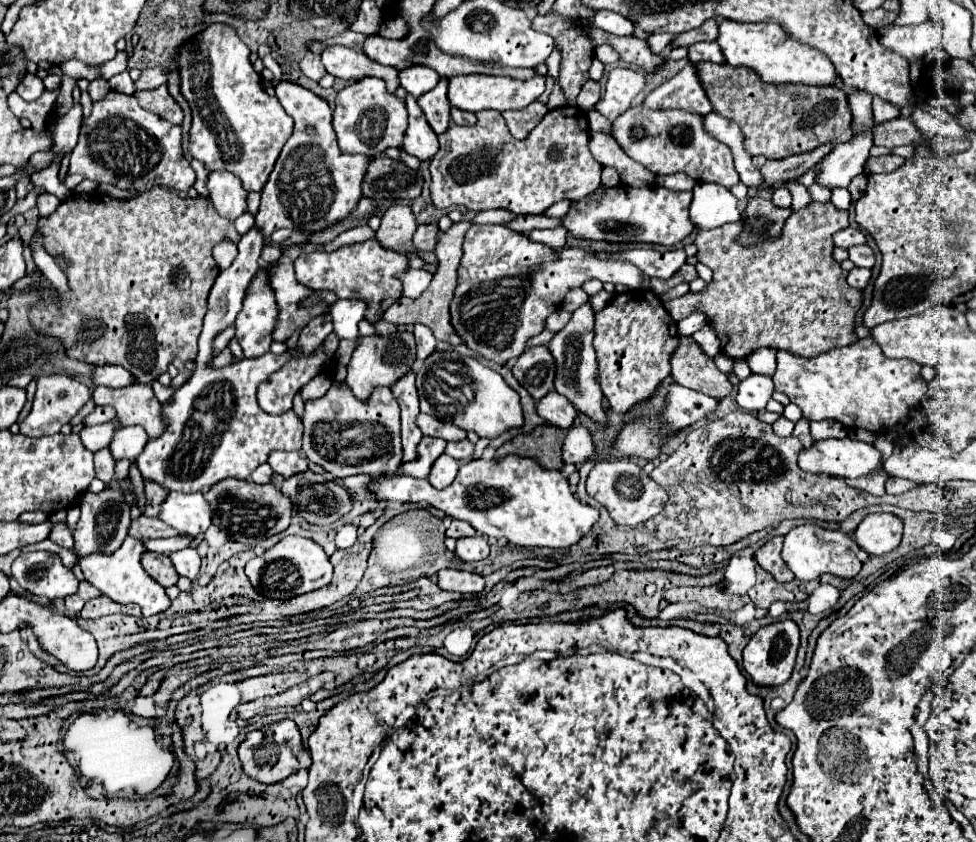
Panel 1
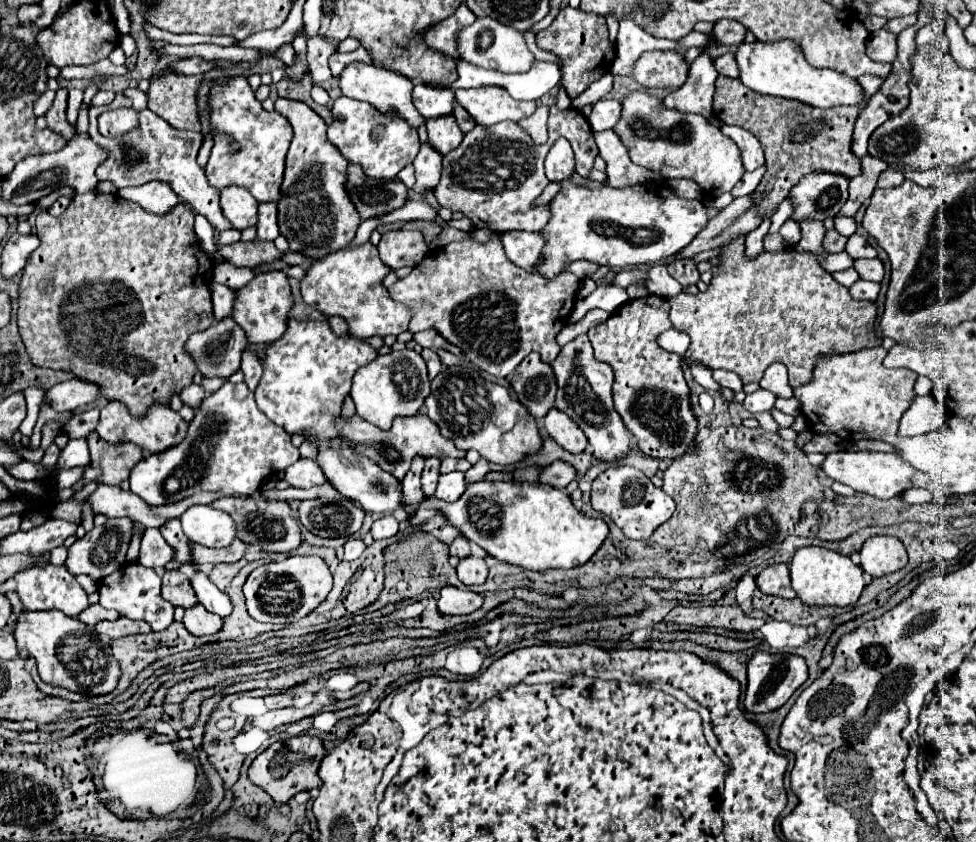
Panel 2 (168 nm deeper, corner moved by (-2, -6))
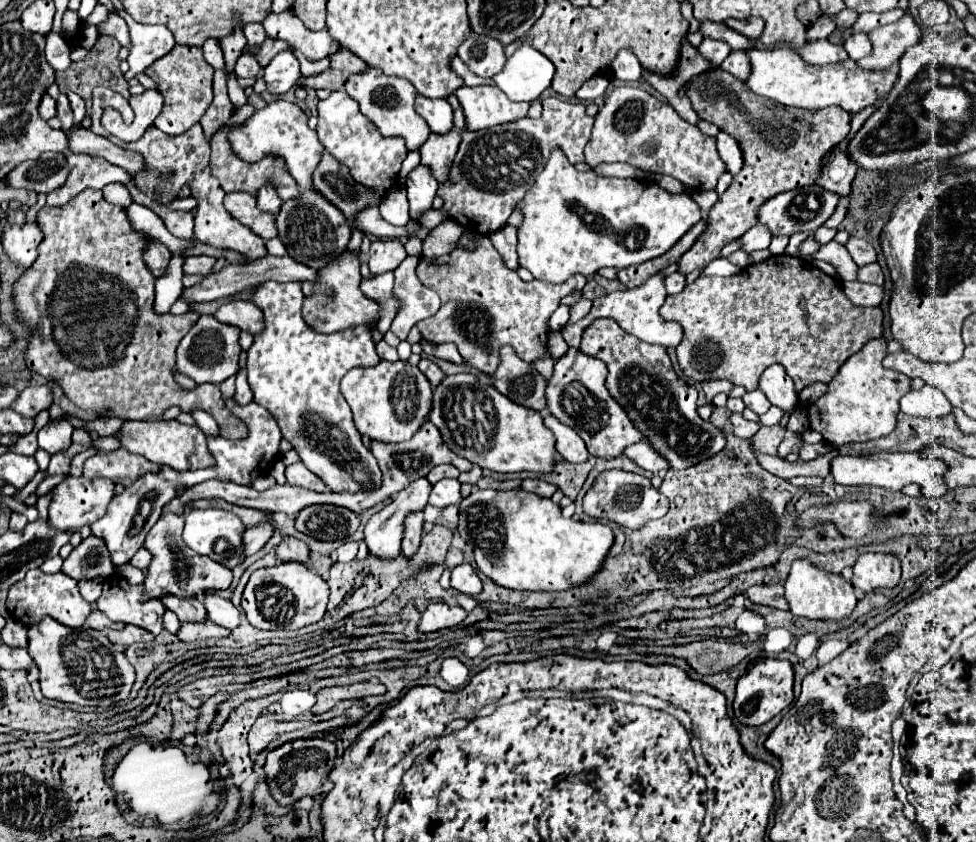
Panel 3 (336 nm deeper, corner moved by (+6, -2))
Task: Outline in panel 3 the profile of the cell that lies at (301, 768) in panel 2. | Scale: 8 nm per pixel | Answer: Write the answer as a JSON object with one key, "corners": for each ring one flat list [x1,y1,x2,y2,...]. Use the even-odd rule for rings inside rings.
{"corners":[[300,738,284,742,282,746,270,750,264,764,264,772,272,798,282,806,290,806,302,796,326,794,332,788,330,780,326,778,326,772,330,772,334,760,336,760,336,746,330,740,320,740,320,738]]}

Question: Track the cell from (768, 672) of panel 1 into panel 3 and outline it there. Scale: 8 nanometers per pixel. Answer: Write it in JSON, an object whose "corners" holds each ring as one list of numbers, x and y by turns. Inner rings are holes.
{"corners":[[758,658,746,674,740,676,736,684,736,700,734,700,734,714,736,720,748,726,760,726,768,722,772,716,782,712,794,698,792,694,794,684,794,668,788,660,778,658]]}

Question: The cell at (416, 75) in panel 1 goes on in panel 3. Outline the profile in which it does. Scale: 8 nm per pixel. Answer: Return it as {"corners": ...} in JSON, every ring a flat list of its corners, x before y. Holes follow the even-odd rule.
{"corners":[[418,94,414,108,426,120,430,130,436,132,436,134,448,132,454,126,452,124,452,108,450,108,446,98,432,100,432,98,426,98,426,96]]}

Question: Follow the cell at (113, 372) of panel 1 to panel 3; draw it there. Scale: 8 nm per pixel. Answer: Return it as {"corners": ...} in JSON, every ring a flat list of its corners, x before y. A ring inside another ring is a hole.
{"corners":[[28,386,16,404,12,404,12,410,22,414,24,418,34,418,40,410,52,406,52,390,48,386]]}

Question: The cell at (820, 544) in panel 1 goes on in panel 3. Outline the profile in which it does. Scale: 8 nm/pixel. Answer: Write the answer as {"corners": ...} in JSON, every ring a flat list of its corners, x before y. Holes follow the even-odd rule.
{"corners":[[796,558,792,562,792,568,784,582,784,588,786,588,784,596,790,604,790,612,794,616,804,616,804,618,814,618,814,620,844,618,854,610,854,606,858,602,850,580,846,580,842,574,828,572,828,570,812,564,808,558]]}

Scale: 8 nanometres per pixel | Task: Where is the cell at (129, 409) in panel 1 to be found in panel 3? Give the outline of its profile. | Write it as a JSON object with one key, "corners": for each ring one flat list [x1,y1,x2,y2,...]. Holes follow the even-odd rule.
{"corners":[[126,420,120,428,118,442,128,452,140,454,156,464,166,464,176,470,204,468,214,462,206,448,206,436,202,436,202,432,198,432,196,426,186,426,186,424,180,424,178,420,156,420,156,422]]}

